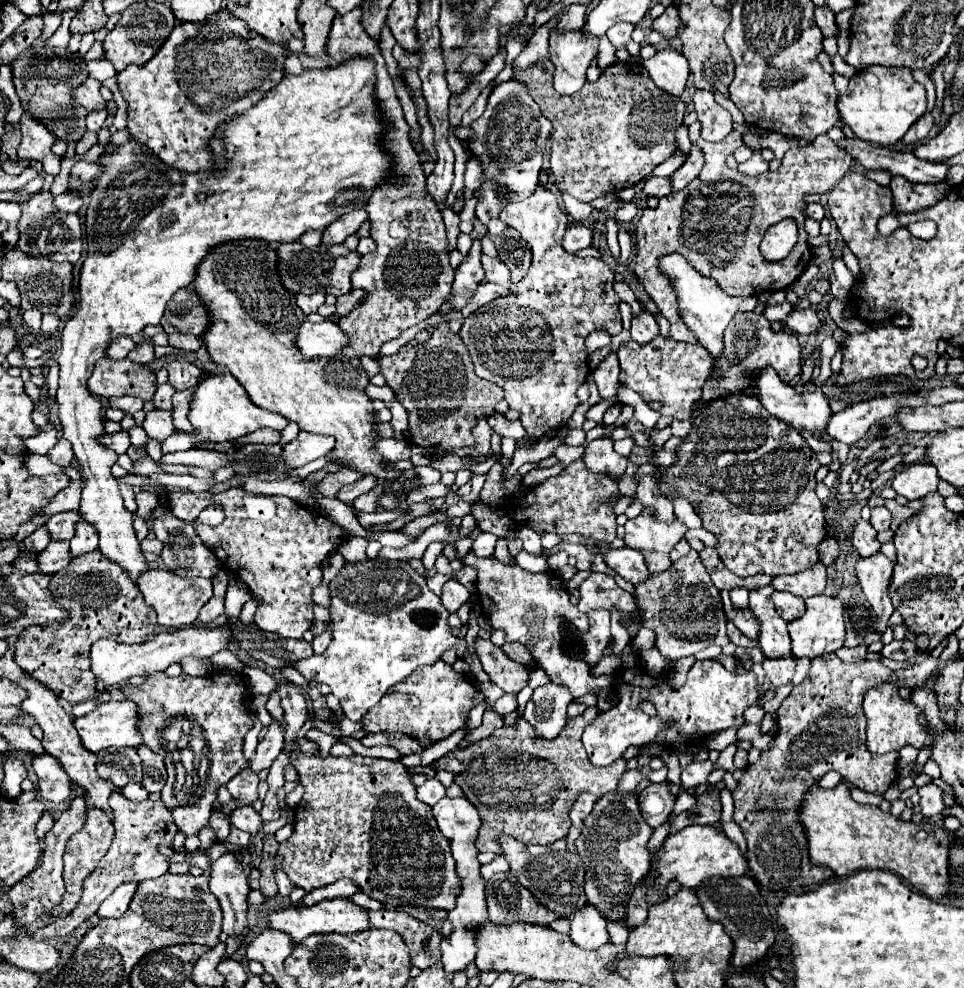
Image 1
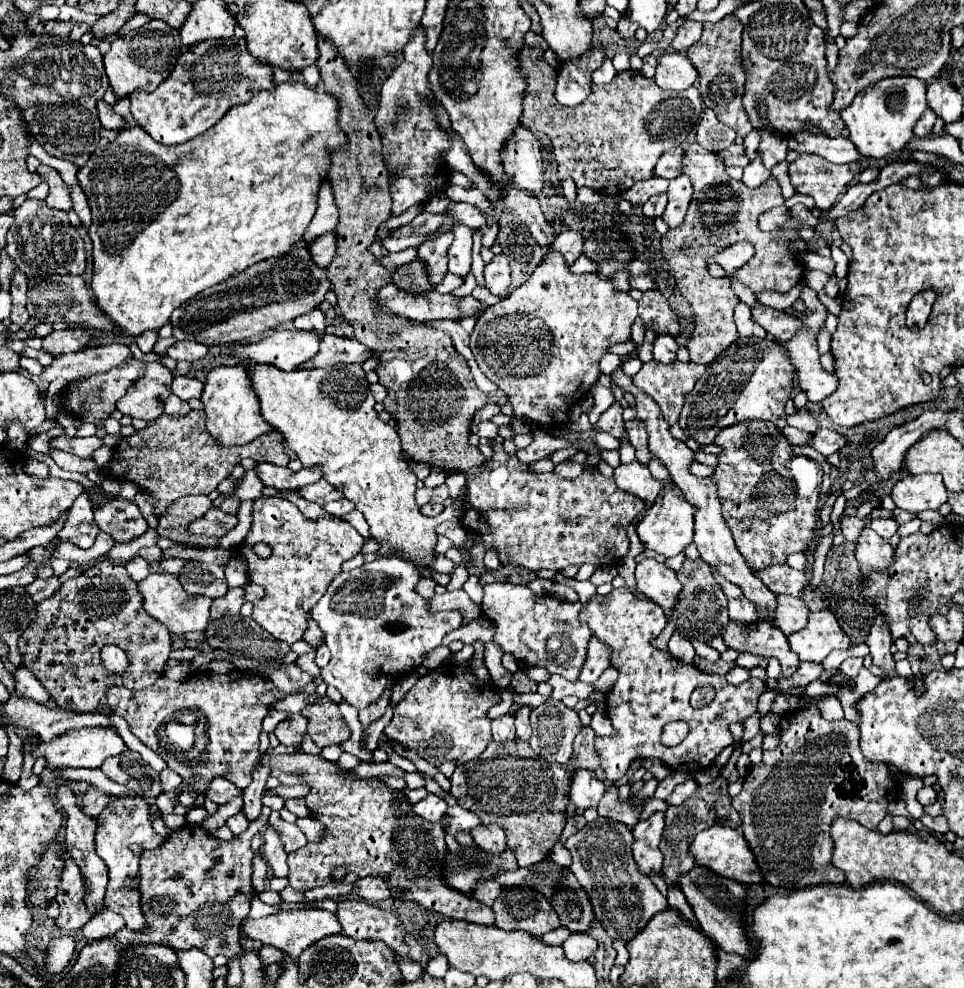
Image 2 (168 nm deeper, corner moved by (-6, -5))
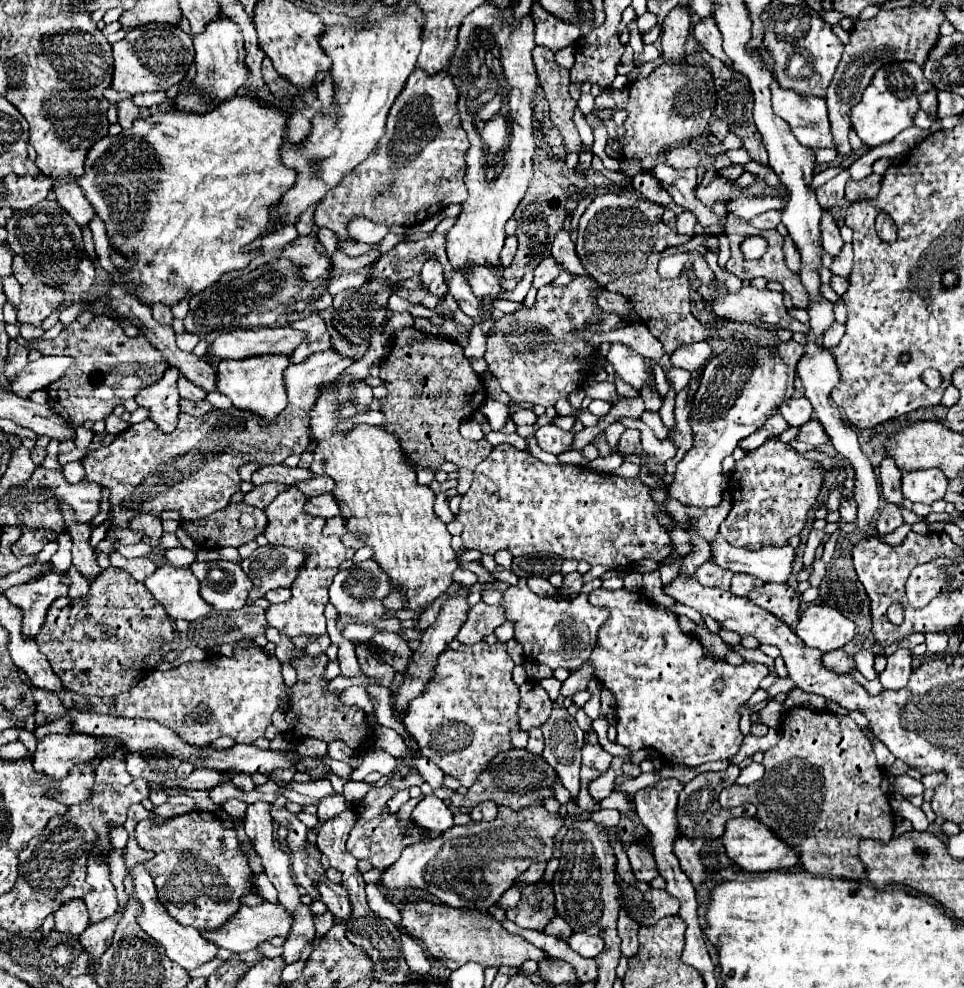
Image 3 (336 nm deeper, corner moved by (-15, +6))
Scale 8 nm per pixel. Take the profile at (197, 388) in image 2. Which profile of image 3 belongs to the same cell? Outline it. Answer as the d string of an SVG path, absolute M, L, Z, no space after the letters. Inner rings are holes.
M180 376L178 380L178 392L180 392L180 398L192 400L192 402L200 402L206 398L204 390L200 390L198 386L192 386L192 382L188 382L184 376Z

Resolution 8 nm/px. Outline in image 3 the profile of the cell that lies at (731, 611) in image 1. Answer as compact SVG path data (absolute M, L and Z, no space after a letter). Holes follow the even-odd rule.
M734 574L731 580L730 590L732 594L748 594L750 590L763 586L764 582L755 576L746 576L746 574Z

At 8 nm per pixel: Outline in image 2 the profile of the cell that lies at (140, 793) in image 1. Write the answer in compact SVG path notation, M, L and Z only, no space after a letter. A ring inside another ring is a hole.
M169 791L169 793L161 793L155 799L155 805L159 807L161 813L173 813L173 795L175 795L175 791Z

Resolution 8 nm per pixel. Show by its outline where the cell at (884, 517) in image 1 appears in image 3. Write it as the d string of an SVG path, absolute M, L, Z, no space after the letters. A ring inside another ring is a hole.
M884 506L880 512L878 512L878 518L876 518L876 532L878 534L890 534L894 532L898 526L904 524L904 518L900 514L900 508L898 506Z

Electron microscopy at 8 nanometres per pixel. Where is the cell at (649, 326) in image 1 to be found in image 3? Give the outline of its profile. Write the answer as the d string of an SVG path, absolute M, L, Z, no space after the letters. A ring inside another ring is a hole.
M696 342L696 344L688 344L688 346L682 346L680 350L676 350L676 354L672 356L672 364L674 366L680 366L680 368L686 368L690 374L692 374L692 380L688 384L688 398L692 402L698 386L700 386L700 376L702 376L702 370L706 366L706 362L710 362L712 358L712 348L708 342Z

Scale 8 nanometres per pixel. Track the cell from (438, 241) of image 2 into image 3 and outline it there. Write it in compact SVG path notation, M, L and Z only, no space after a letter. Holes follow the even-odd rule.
M428 260L420 272L420 284L426 292L434 296L446 296L446 280L442 276L442 266L436 260Z

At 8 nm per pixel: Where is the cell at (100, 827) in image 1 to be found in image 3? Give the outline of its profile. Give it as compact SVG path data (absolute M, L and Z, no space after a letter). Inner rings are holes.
M72 900L60 906L54 914L56 930L60 934L66 934L70 940L76 940L86 928L88 928L88 910L84 906L84 900Z

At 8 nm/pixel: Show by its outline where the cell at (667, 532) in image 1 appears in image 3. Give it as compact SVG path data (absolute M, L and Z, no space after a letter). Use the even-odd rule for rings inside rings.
M794 340L778 348L762 348L756 342L730 344L730 348L714 356L700 380L690 410L690 428L694 434L692 450L682 458L670 484L670 496L686 506L712 508L722 502L722 490L728 478L722 474L722 458L730 456L740 440L756 432L778 406L792 398L796 364L804 356L804 346Z

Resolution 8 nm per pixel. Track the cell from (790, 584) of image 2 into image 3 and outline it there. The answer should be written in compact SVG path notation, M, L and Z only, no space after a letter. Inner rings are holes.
M722 534L710 542L712 562L724 570L752 574L764 582L788 582L792 574L794 548L792 546L768 546L764 550L744 550L726 542Z

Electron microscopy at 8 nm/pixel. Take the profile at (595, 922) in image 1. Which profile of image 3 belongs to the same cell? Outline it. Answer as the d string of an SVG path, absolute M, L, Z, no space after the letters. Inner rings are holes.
M574 932L568 940L570 948L578 952L582 958L596 958L604 950L604 940L584 934L584 932Z

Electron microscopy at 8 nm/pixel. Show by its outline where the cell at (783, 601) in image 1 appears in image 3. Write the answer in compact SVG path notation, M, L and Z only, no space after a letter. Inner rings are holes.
M764 584L760 588L754 588L748 594L748 600L752 600L756 606L764 608L766 612L774 614L776 618L790 626L798 618L800 598L798 592L788 584Z

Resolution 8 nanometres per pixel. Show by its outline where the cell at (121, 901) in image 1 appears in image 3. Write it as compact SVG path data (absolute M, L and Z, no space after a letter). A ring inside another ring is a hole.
M116 912L112 918L108 918L108 922L98 922L98 924L90 924L84 934L80 936L80 944L82 948L90 954L90 966L94 968L102 954L108 950L114 930L118 926L118 922L122 920L122 912Z

